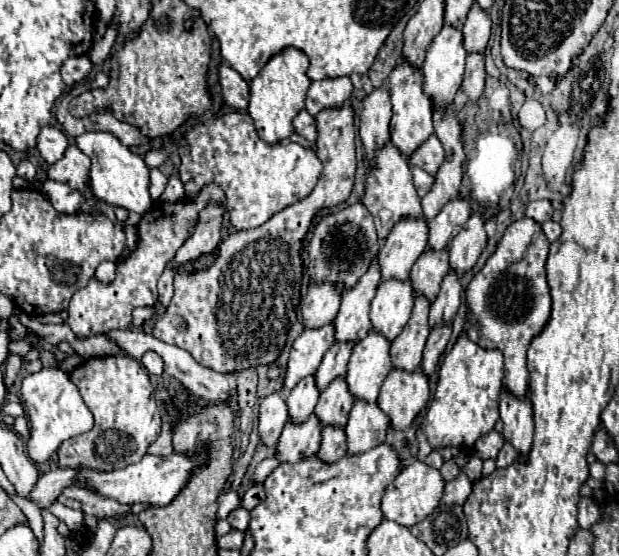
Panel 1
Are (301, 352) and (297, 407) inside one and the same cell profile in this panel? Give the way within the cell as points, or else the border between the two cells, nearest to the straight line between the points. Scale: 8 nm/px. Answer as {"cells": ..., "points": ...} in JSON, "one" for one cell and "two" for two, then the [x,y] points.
{"cells":"two","points":[[284,393],[290,392],[292,389],[294,389],[294,387],[296,387],[296,385],[302,379],[305,379],[310,375],[314,376]]}

